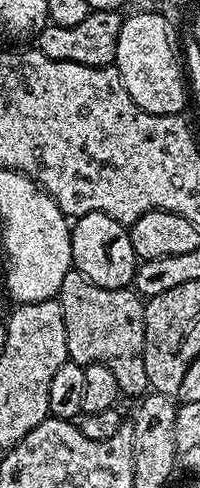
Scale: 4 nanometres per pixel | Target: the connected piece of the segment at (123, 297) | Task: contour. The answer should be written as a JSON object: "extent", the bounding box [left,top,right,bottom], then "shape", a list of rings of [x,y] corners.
{"extent":[58,270,149,397],"shape":[[[71,270],[62,277],[58,296],[66,321],[66,349],[71,362],[87,365],[101,363],[114,373],[125,396],[140,397],[149,390],[144,360],[144,304],[128,287],[94,285],[81,271]]]}

